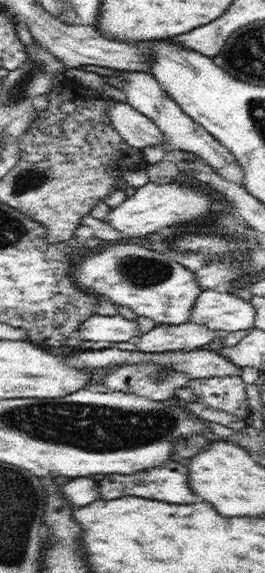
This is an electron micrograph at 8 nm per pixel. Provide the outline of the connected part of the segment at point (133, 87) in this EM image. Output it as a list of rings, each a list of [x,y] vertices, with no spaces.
[[[126,71],[120,73],[123,81],[123,91],[126,99],[132,108],[149,117],[162,132],[165,144],[163,146],[154,146],[153,148],[144,149],[146,162],[152,165],[162,161],[162,157],[168,151],[182,150],[193,153],[198,160],[208,164],[214,170],[222,169],[228,164],[236,164],[237,159],[230,153],[230,150],[222,145],[213,135],[210,135],[199,123],[196,123],[191,117],[188,117],[184,111],[178,106],[162,90],[158,80],[150,72]]]

